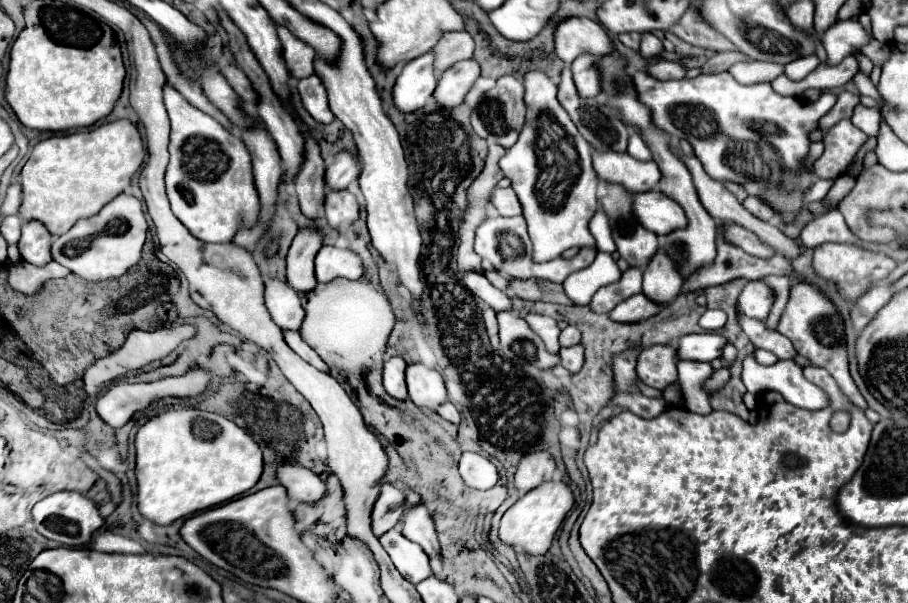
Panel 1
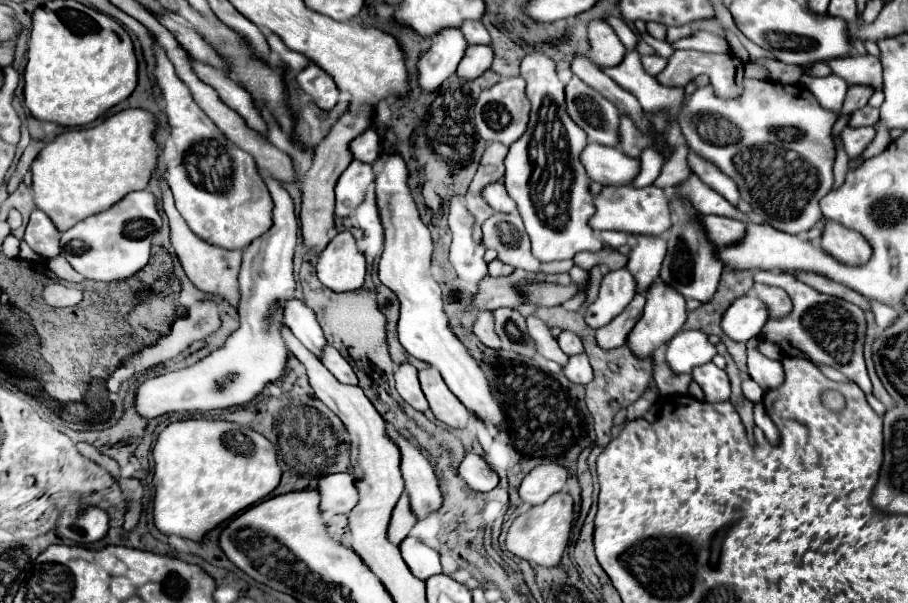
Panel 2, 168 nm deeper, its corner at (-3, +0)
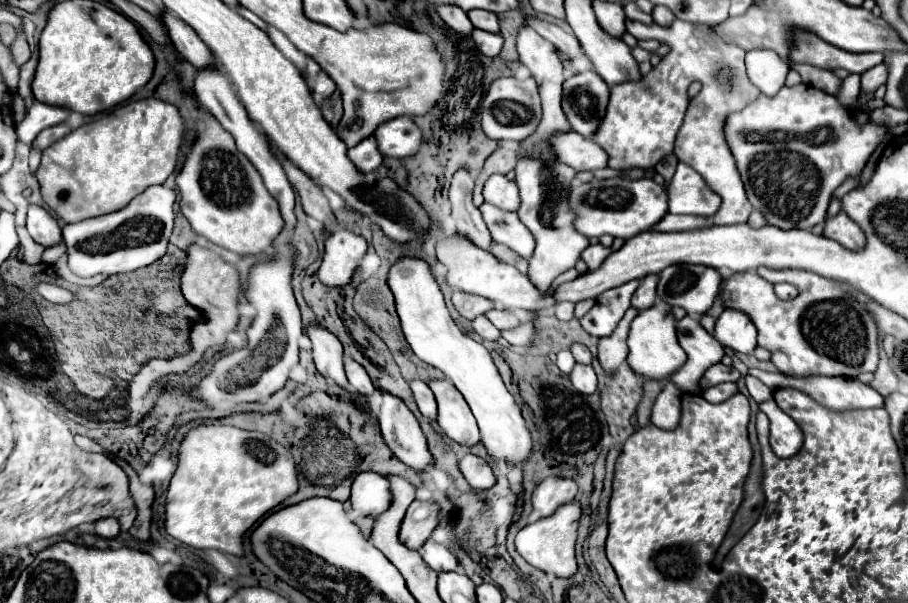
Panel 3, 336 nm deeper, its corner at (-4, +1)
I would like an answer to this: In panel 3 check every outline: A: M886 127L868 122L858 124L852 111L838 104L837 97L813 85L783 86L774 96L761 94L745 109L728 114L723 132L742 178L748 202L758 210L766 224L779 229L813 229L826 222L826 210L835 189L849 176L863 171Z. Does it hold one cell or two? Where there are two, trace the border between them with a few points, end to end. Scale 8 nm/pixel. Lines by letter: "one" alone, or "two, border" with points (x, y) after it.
A: one

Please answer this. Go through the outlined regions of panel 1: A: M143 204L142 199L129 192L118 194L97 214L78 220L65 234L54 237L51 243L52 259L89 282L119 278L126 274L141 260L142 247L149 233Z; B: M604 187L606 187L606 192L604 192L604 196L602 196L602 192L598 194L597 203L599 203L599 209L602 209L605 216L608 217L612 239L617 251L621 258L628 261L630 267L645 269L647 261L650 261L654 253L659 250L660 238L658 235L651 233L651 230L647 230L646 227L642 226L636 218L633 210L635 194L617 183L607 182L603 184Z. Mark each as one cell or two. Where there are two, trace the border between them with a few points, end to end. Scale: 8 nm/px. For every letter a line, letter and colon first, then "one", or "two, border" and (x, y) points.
A: one
B: one

